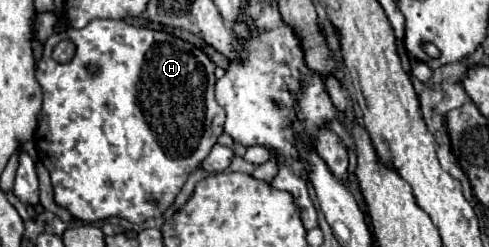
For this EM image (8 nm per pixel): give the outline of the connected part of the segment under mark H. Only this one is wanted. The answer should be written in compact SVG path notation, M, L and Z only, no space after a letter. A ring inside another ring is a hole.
M94 19L82 29L66 29L64 33L52 35L44 43L44 55L42 55L42 59L38 63L38 71L36 71L36 77L42 87L42 95L44 95L44 103L42 103L42 111L38 115L38 127L36 127L36 145L38 145L40 161L50 171L56 205L68 209L74 219L84 221L84 223L104 221L110 217L122 217L130 223L142 223L150 217L162 217L166 213L166 209L174 203L174 199L176 199L178 191L182 189L182 185L186 183L188 175L196 167L200 167L200 163L208 157L210 149L214 147L218 135L224 131L226 113L214 99L214 85L216 85L214 69L216 69L216 65L206 57L206 53L202 49L190 45L188 41L182 41L166 31L136 27L122 19ZM62 39L72 39L76 43L76 57L64 65L56 63L52 59L52 49ZM90 61L96 61L96 73L90 71Z

